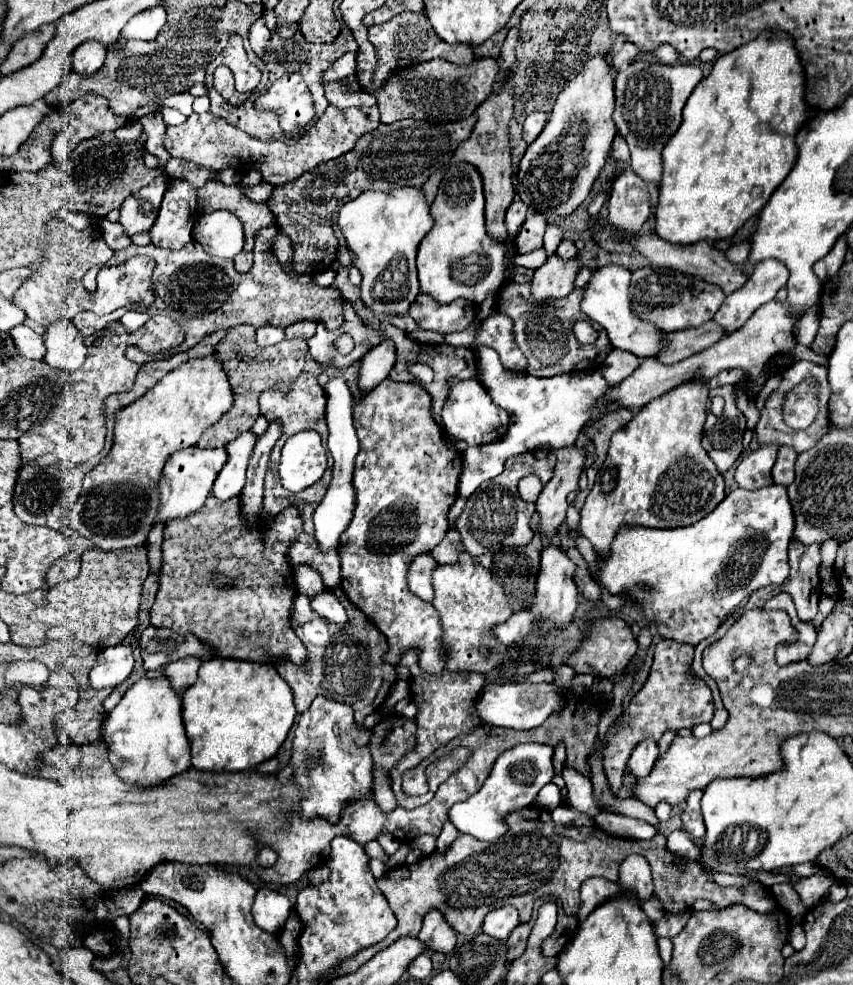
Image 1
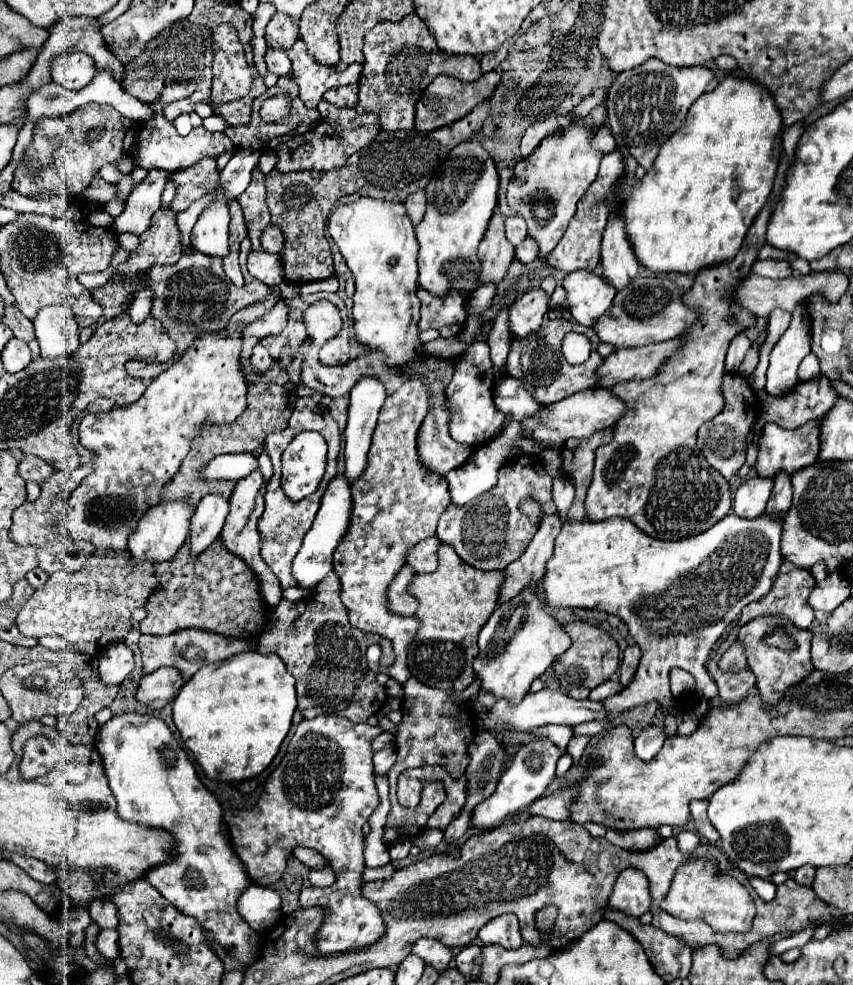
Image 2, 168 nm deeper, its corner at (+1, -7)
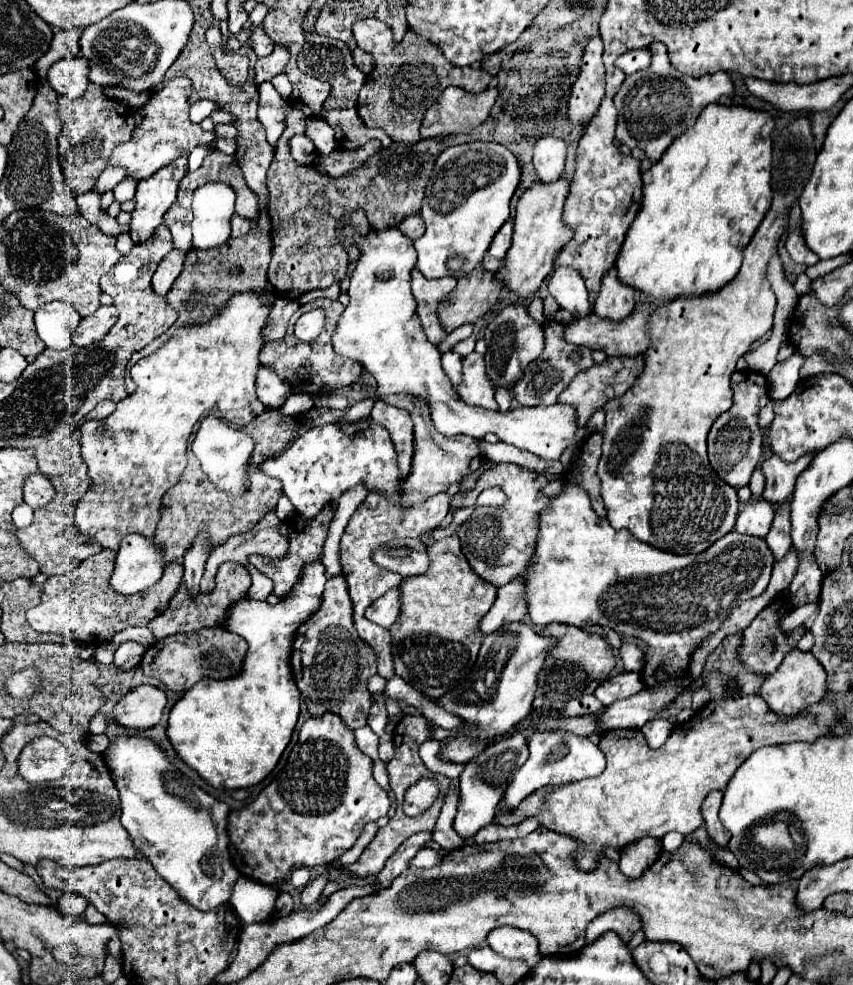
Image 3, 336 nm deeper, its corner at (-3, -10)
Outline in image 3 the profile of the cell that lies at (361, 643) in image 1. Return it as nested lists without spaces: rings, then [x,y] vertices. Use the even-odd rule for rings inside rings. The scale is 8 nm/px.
[[[344,576],[328,578],[320,608],[298,628],[294,644],[292,644],[292,672],[298,684],[298,690],[312,716],[322,716],[326,712],[332,712],[332,714],[338,714],[350,730],[366,726],[368,708],[372,704],[372,696],[366,688],[366,680],[376,674],[376,658],[374,658],[374,650],[370,650],[366,642],[362,642],[358,638],[358,632],[354,630],[352,600],[348,596],[348,586]]]

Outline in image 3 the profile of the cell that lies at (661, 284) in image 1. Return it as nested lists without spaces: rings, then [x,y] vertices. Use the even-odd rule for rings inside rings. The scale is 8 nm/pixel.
[[[638,304],[634,314],[630,318],[626,318],[626,322],[622,322],[622,326],[614,326],[614,322],[602,322],[602,318],[598,318],[596,314],[590,314],[590,316],[584,316],[584,318],[578,318],[578,320],[566,324],[564,340],[568,344],[574,344],[574,346],[586,346],[590,350],[602,350],[608,356],[642,354],[650,346],[648,336],[646,336],[646,322],[648,322],[650,312],[652,312],[650,304]]]

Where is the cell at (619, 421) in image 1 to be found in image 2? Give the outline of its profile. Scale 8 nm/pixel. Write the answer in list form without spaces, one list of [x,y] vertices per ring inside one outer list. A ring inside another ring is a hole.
[[[612,429],[598,431],[592,437],[586,439],[568,439],[562,447],[562,467],[570,473],[572,483],[576,487],[576,499],[574,505],[568,511],[568,519],[582,521],[584,519],[584,497],[588,491],[588,485],[592,481],[594,471],[594,451],[600,445],[606,445],[612,441]]]

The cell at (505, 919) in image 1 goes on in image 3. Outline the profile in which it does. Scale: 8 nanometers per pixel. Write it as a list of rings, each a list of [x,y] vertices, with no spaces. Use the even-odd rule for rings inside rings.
[[[508,926],[492,930],[488,934],[488,946],[504,958],[528,962],[530,968],[542,960],[542,954],[538,952],[536,938],[526,930],[508,928]]]

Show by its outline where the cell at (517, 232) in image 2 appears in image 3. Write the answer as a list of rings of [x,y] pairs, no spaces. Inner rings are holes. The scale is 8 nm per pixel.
[[[508,220],[502,226],[502,230],[498,230],[498,234],[494,236],[494,242],[490,244],[488,254],[492,254],[494,258],[504,258],[508,248],[510,248],[510,242],[512,242],[512,222]]]

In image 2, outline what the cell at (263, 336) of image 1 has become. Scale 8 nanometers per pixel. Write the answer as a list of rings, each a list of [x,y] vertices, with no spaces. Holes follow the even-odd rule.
[[[260,343],[254,347],[254,351],[252,351],[252,363],[254,363],[254,369],[256,371],[266,371],[266,367],[270,367],[270,365],[266,365],[266,359],[268,359],[270,355],[268,355],[268,351],[266,351],[266,347],[262,347]]]

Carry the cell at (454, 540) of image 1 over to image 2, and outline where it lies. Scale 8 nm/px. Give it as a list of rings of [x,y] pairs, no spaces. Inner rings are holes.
[[[430,537],[430,539],[418,543],[418,547],[414,547],[414,551],[410,551],[410,555],[408,555],[408,565],[412,565],[416,573],[436,571],[440,545],[442,545],[442,541],[438,537]]]

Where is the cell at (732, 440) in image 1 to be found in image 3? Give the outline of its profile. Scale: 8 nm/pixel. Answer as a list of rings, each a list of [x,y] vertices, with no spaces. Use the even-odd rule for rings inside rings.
[[[736,370],[732,374],[730,388],[734,392],[732,398],[734,404],[730,406],[730,410],[718,416],[718,420],[714,422],[708,434],[708,458],[710,458],[710,466],[720,476],[720,480],[728,482],[732,488],[742,488],[750,482],[750,476],[756,470],[756,464],[762,456],[758,410],[770,402],[770,396],[768,396],[766,376],[754,370]]]

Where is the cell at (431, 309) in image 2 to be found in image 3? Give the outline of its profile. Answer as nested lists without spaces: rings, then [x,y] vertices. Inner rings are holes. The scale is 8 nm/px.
[[[414,268],[410,276],[412,276],[410,284],[412,284],[414,300],[416,300],[416,312],[422,322],[424,334],[428,336],[428,340],[432,344],[440,344],[440,340],[446,336],[446,332],[442,330],[442,326],[438,322],[436,310],[438,310],[438,302],[454,290],[456,278],[428,280],[422,276],[422,272],[418,268]]]

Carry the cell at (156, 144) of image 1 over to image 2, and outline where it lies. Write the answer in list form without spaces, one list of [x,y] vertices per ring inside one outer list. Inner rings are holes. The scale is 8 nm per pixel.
[[[160,169],[148,171],[148,177],[132,189],[124,211],[114,219],[114,231],[118,235],[120,233],[142,235],[150,227],[152,215],[160,209],[160,197],[166,181],[168,181],[166,171]]]

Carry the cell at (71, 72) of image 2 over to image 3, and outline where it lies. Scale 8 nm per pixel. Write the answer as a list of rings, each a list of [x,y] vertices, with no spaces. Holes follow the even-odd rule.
[[[82,56],[62,58],[48,70],[48,84],[62,96],[80,98],[88,86],[88,66]]]

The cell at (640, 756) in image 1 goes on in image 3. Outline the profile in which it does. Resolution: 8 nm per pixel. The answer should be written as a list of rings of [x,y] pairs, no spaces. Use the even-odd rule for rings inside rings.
[[[654,718],[654,720],[646,722],[646,726],[642,726],[642,732],[652,748],[660,748],[672,730],[674,730],[674,724],[664,718]]]

